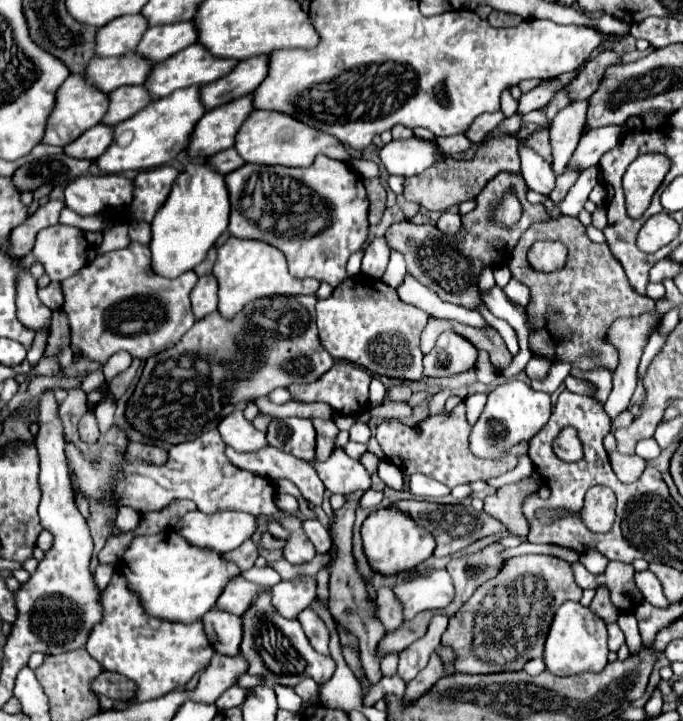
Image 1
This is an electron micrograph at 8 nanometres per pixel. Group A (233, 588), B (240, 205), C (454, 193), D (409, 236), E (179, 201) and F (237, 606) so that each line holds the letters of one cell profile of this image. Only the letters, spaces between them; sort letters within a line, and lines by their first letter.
A F
B
C
D
E

